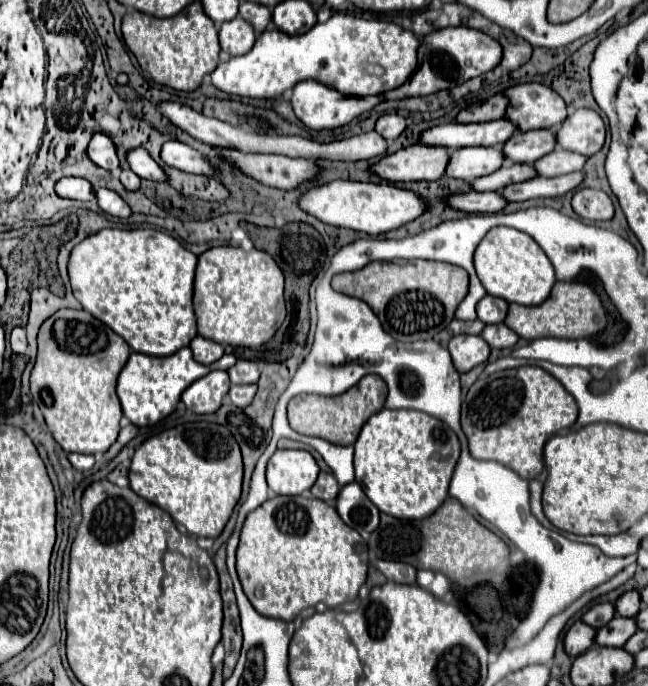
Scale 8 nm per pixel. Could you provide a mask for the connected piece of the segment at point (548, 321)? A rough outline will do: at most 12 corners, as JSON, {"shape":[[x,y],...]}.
{"shape":[[556,281],[538,307],[512,303],[518,337],[592,337],[606,327],[600,297]]}

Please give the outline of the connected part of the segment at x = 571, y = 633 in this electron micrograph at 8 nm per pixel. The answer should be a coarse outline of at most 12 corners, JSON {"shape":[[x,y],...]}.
{"shape":[[576,621],[564,635],[564,651],[576,659],[594,643],[596,629]]}

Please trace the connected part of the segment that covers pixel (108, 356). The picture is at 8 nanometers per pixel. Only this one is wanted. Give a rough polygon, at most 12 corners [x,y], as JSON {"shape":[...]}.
{"shape":[[84,309],[38,331],[30,393],[66,453],[104,453],[128,343]]}

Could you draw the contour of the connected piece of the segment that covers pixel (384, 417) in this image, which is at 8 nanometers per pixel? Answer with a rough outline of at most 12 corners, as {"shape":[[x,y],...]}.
{"shape":[[380,409],[354,443],[366,497],[424,519],[448,497],[454,431]]}

